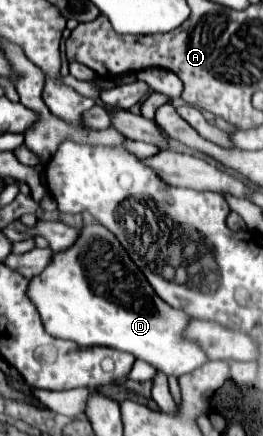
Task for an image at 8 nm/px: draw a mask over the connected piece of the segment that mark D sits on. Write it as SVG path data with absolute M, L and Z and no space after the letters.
M102 225L84 227L70 251L54 255L54 263L30 281L28 295L34 299L42 323L52 337L126 351L174 377L192 373L208 363L204 349L184 335L192 317L162 301L142 271L138 285L138 267Z

